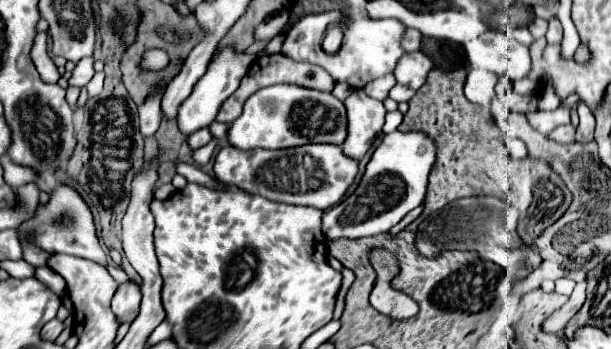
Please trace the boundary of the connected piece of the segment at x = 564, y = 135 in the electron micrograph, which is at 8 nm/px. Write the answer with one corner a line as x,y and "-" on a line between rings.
570,124
570,127
557,127
552,131
548,138
556,142
569,144
574,142
575,128

